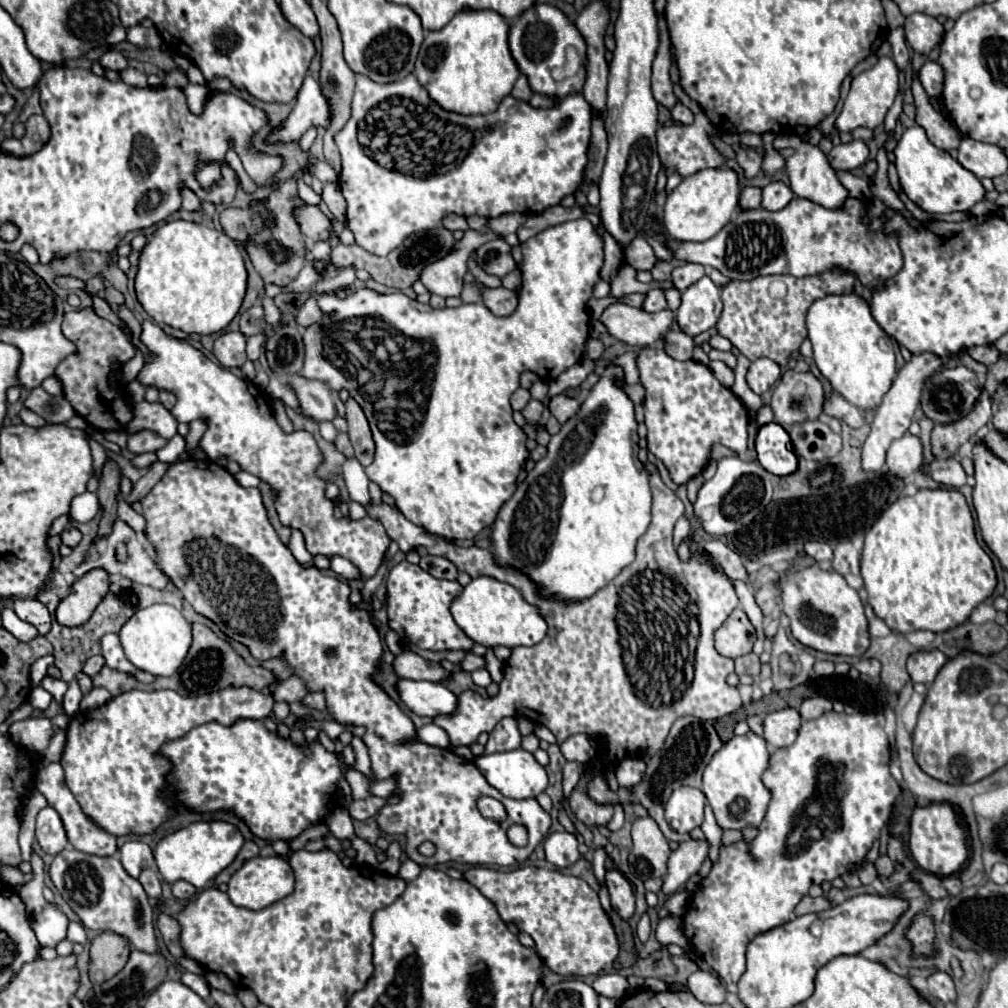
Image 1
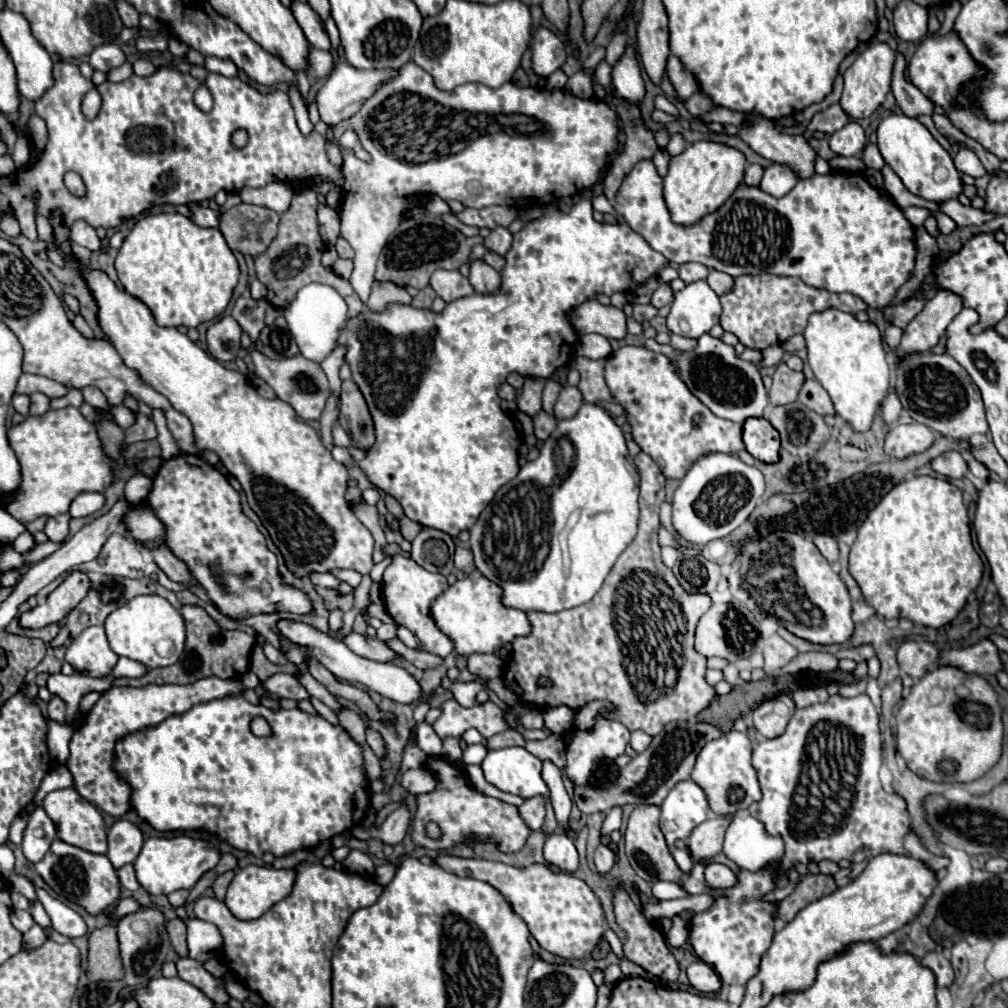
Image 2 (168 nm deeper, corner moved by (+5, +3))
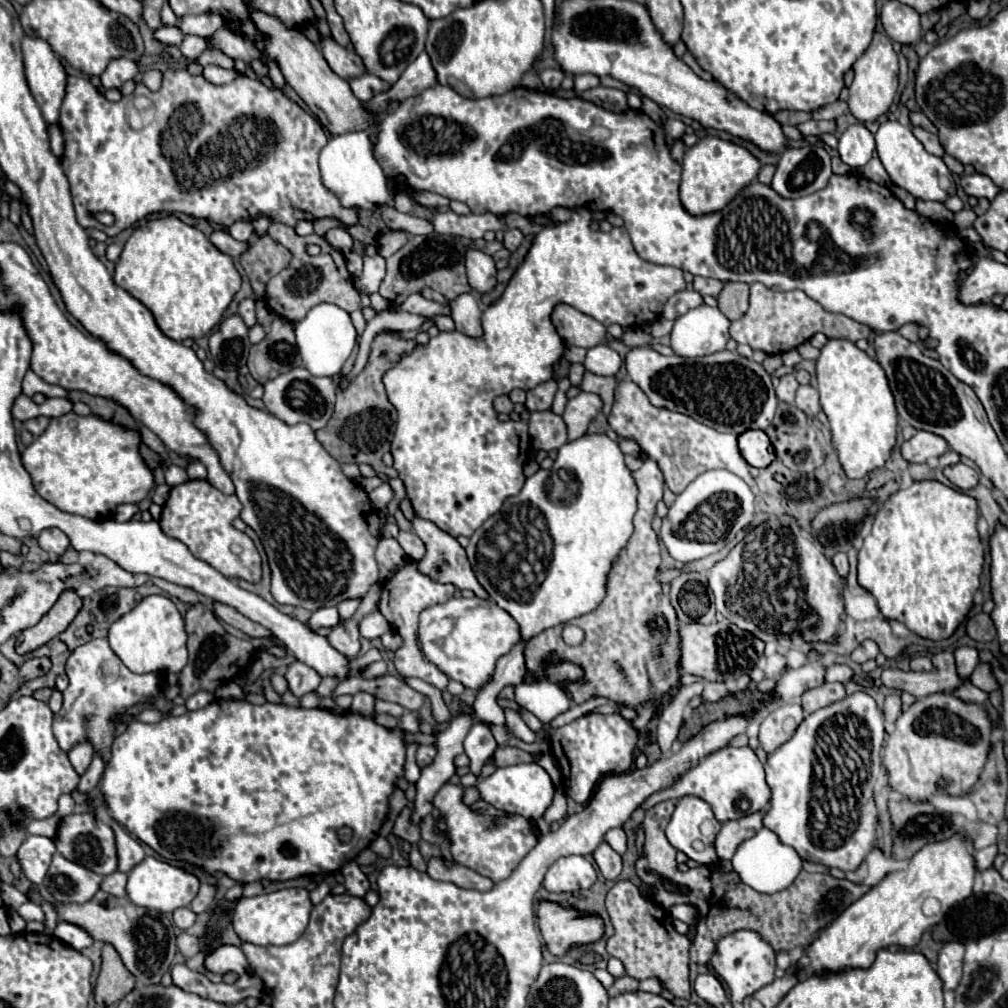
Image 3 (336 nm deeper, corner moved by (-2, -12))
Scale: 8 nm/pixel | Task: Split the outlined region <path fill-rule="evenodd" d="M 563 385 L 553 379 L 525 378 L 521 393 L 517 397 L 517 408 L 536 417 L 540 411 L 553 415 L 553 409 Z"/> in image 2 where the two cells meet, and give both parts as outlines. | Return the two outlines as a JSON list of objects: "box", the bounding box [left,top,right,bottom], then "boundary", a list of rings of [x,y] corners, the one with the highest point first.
[{"box":[517,378,545,417],"boundary":[[[525,378],[521,393],[517,397],[517,408],[521,412],[536,417],[542,411],[542,392],[545,385],[544,378]]]},{"box":[541,379,563,415],"boundary":[[[545,379],[541,403],[542,411],[546,414],[553,415],[553,409],[562,387],[563,385],[553,379]]]}]

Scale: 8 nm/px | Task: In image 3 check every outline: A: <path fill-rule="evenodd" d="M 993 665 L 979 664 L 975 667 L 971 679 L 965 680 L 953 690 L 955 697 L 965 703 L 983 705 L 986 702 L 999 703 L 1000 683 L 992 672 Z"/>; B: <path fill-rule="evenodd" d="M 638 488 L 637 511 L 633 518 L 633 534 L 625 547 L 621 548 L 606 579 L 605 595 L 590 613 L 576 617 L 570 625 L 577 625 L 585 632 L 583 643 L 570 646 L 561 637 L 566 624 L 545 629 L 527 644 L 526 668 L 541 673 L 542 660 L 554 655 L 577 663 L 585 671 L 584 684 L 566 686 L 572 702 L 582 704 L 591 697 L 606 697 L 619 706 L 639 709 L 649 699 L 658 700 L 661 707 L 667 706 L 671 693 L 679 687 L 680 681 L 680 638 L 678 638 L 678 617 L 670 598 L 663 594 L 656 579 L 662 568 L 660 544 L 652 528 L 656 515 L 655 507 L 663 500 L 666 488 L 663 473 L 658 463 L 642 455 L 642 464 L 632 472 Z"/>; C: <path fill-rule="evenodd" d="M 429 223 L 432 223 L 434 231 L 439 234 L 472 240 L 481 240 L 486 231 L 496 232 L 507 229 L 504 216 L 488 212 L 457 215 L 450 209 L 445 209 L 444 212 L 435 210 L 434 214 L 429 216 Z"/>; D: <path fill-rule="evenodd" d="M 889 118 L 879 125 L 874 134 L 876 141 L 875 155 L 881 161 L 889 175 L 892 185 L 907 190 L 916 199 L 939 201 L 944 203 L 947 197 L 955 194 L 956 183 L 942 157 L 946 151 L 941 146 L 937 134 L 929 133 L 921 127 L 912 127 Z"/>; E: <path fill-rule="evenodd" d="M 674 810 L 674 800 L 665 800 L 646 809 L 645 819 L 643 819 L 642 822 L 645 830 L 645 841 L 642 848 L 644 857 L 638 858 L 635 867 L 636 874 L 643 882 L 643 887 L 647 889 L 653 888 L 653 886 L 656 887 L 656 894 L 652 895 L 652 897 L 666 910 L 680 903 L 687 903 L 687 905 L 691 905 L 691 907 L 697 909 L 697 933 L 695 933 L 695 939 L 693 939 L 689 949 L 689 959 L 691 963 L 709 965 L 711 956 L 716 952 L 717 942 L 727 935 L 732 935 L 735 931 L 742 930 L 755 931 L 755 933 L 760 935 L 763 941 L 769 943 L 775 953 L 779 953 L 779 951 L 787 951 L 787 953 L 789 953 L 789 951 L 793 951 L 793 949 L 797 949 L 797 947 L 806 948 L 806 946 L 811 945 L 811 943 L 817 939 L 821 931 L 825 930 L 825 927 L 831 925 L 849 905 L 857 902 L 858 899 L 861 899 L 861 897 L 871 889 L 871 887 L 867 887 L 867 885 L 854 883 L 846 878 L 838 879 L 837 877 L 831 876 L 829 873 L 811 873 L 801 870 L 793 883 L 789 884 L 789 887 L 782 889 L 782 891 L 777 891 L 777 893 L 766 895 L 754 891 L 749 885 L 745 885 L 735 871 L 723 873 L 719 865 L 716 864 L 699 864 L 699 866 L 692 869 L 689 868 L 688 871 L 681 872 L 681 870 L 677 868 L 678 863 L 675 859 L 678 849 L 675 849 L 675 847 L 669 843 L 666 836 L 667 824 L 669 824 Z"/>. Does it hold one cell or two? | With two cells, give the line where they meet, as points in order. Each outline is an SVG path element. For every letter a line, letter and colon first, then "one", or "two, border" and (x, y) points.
A: two, border (971, 679), (970, 681), (973, 684), (987, 694), (988, 701)
B: one
C: one
D: two, border (912, 127), (912, 133), (922, 146), (941, 158)
E: one

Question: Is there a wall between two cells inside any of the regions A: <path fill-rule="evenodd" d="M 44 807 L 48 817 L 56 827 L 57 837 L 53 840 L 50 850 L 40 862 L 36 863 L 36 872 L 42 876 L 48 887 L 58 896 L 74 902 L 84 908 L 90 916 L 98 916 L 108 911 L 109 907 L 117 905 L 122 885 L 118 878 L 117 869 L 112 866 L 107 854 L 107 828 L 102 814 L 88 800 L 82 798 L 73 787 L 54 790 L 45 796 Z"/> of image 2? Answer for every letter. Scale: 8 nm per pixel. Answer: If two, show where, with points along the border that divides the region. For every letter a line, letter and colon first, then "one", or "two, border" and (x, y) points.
A: two, border (57, 837), (93, 853), (102, 853), (104, 855)

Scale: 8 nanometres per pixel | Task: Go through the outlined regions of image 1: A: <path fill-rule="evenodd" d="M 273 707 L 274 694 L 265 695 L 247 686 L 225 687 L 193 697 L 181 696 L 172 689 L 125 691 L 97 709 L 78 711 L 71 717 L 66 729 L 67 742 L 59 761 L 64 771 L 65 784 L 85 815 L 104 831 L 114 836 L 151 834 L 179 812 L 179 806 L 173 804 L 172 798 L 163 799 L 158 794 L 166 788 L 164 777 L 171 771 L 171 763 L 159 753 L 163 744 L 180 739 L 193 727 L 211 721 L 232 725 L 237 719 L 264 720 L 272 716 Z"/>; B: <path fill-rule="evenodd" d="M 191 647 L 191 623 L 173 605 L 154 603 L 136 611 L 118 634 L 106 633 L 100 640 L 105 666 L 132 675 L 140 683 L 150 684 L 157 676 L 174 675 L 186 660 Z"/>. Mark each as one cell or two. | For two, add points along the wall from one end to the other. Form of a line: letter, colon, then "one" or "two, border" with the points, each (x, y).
A: one
B: two, border (118, 634), (117, 636), (126, 658), (139, 669), (151, 672), (156, 676)

